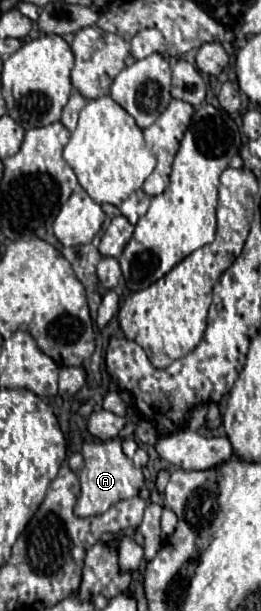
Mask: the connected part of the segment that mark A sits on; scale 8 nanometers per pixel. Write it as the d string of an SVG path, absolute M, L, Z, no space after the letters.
M110 439L110 441L86 441L82 447L82 457L84 457L84 467L80 469L80 485L82 493L78 497L78 503L74 507L76 517L92 517L106 513L116 501L120 499L130 499L136 497L144 485L144 475L142 469L134 467L132 459L128 459L122 453L122 441L120 439Z

